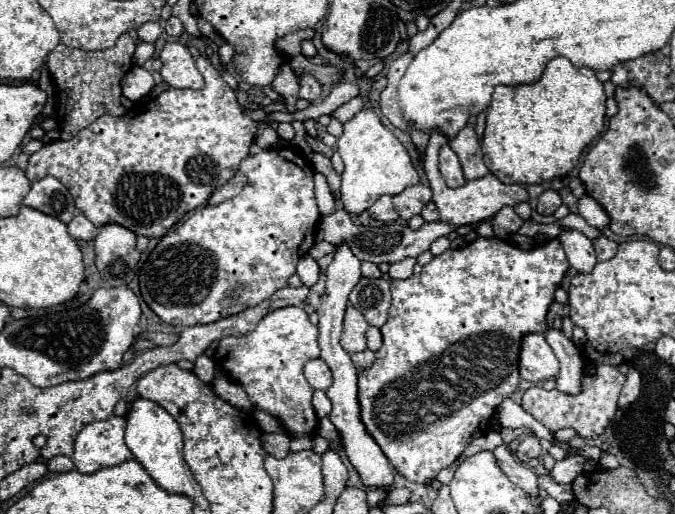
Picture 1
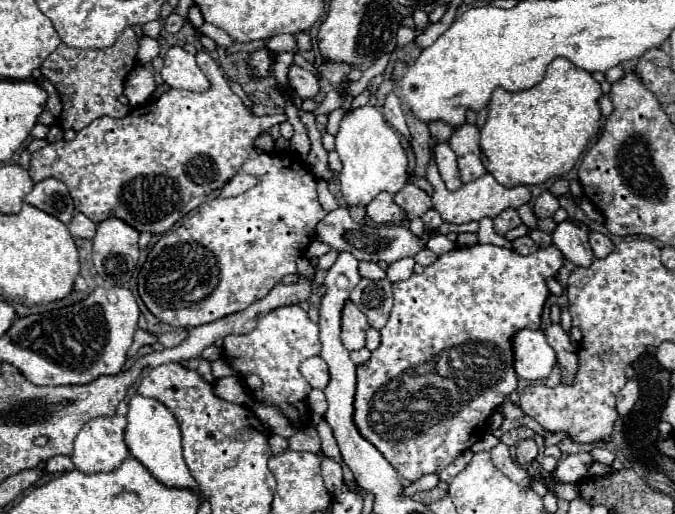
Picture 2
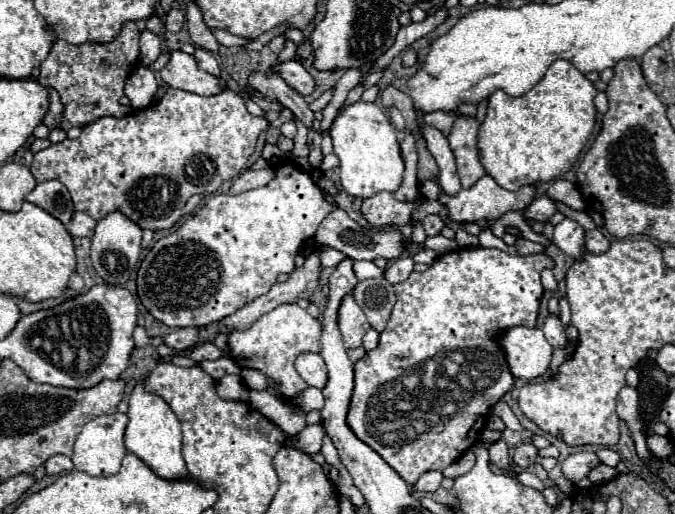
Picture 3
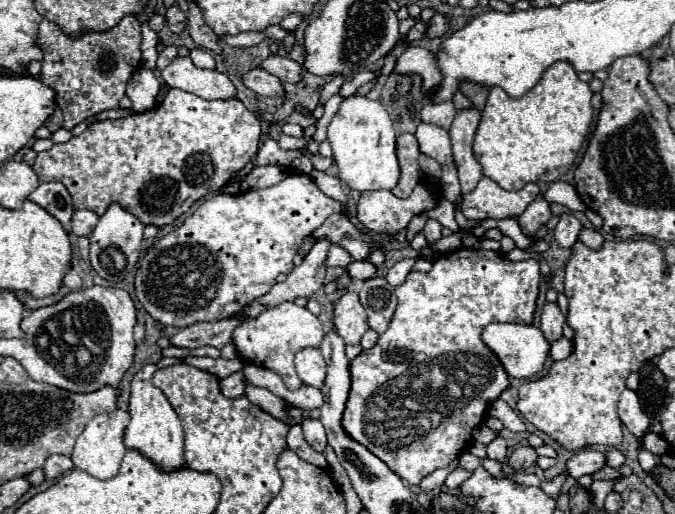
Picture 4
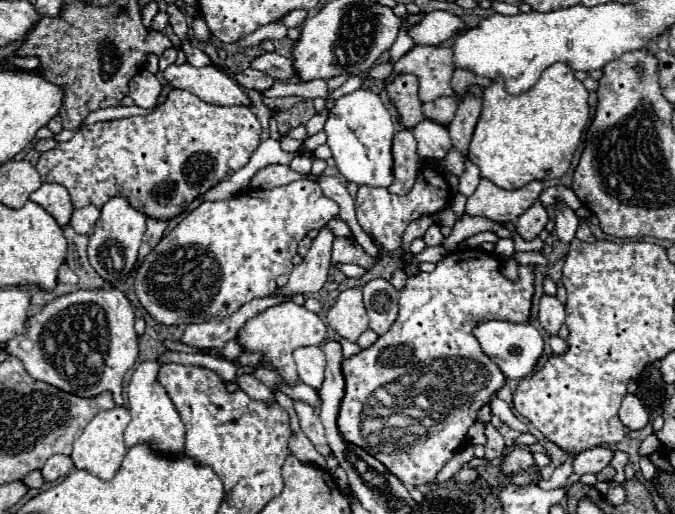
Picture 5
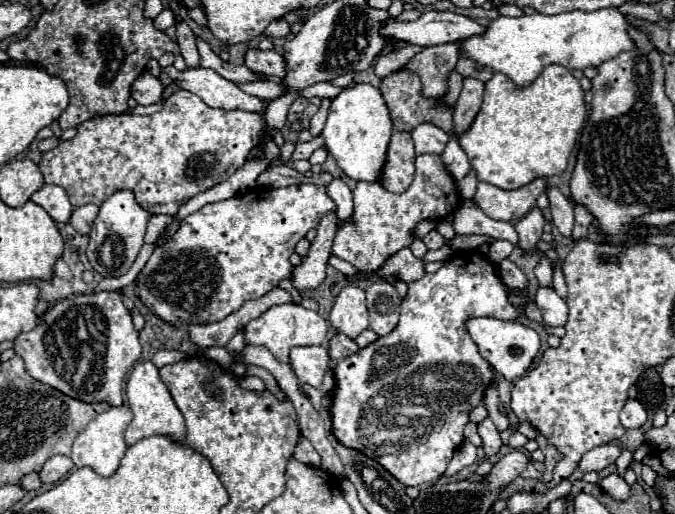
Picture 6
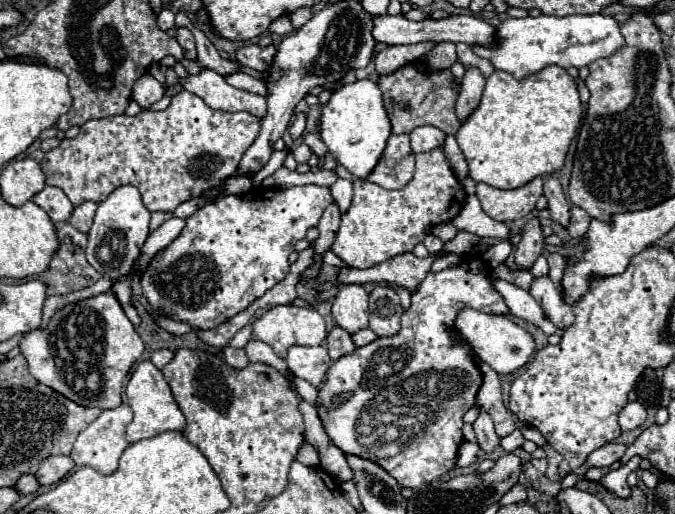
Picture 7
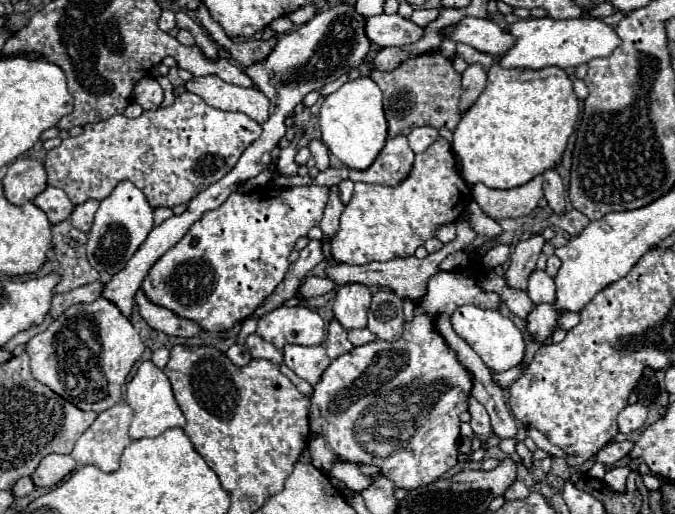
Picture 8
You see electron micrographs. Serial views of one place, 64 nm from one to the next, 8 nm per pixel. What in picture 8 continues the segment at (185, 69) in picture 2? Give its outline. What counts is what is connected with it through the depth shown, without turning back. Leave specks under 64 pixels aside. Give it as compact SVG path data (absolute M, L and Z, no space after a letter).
M214 74L192 78L184 82L186 90L192 94L198 94L208 106L218 110L232 110L232 112L244 112L256 122L268 120L268 98L256 90L256 88L242 88L234 84L226 84Z

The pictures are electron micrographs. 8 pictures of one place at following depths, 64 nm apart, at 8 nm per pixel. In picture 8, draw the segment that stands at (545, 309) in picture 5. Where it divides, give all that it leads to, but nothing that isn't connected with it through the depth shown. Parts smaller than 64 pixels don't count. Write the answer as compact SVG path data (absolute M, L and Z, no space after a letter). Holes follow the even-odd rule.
M534 270L528 278L528 296L532 298L534 304L552 304L556 300L556 286L554 280L542 272L542 270ZM564 310L564 312L560 312L560 316L558 316L558 326L560 328L564 328L564 330L570 330L570 328L574 328L576 324L578 324L578 314L576 312L568 312L568 310Z

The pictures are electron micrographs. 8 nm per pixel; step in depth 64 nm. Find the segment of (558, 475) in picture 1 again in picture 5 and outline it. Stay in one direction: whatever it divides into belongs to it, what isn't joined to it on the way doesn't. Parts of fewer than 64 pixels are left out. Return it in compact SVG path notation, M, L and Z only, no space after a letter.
M598 446L598 448L590 448L590 450L584 450L580 452L576 458L572 458L572 468L578 476L582 474L598 474L602 468L606 468L612 460L612 450L610 448L604 448L604 446Z

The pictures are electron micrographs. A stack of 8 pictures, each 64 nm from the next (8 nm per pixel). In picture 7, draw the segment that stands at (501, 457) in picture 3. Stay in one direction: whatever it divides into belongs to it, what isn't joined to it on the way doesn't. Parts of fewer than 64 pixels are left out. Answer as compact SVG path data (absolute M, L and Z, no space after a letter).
M480 410L480 416L474 422L474 432L476 432L476 438L478 438L480 448L486 454L492 454L494 448L500 444L500 436L494 432L494 424L492 424L490 416L484 410Z

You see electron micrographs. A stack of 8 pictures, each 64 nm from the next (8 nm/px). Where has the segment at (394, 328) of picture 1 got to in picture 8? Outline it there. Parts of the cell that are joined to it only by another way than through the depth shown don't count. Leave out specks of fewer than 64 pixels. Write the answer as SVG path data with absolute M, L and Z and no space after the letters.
M468 266L462 272L436 272L436 276L430 276L428 280L426 294L414 306L412 322L404 322L400 340L374 340L332 360L320 382L314 386L314 396L310 400L310 430L316 434L316 438L308 442L312 464L324 474L330 472L336 456L356 464L372 464L404 490L428 486L446 474L458 462L460 414L468 410L472 374L460 364L460 360L456 360L456 352L448 348L446 340L436 330L436 318L440 314L452 316L452 312L462 304L498 310L500 302L502 300L496 292L482 290L476 266Z

